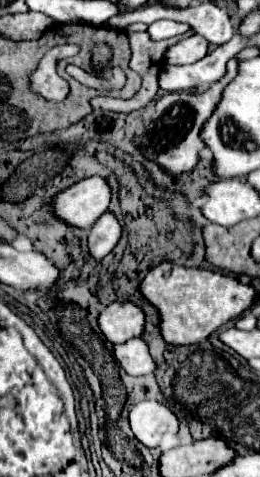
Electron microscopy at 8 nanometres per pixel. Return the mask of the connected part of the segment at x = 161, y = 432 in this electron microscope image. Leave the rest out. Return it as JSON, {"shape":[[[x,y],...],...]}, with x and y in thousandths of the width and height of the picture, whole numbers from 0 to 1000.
{"shape":[[[538,841],[500,862],[500,899],[546,933],[592,941],[631,912],[669,912],[685,904],[685,878],[608,841]]]}

